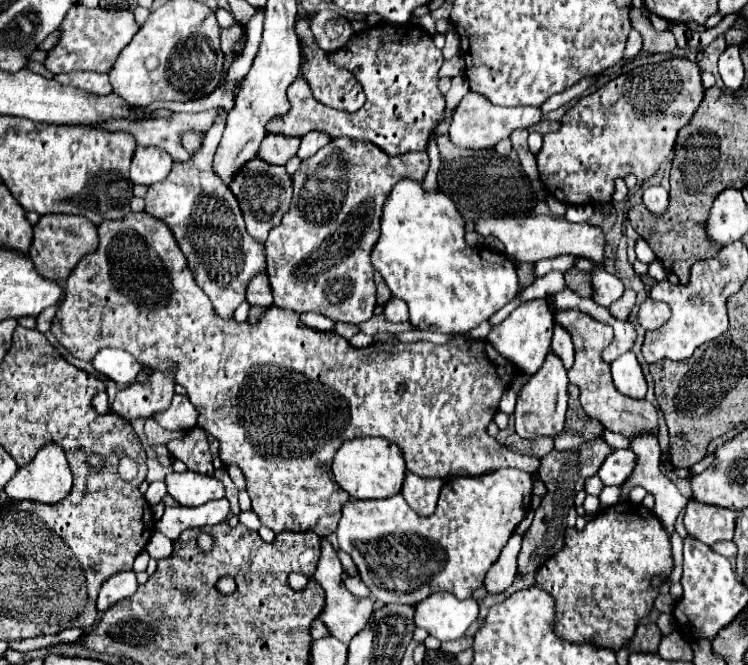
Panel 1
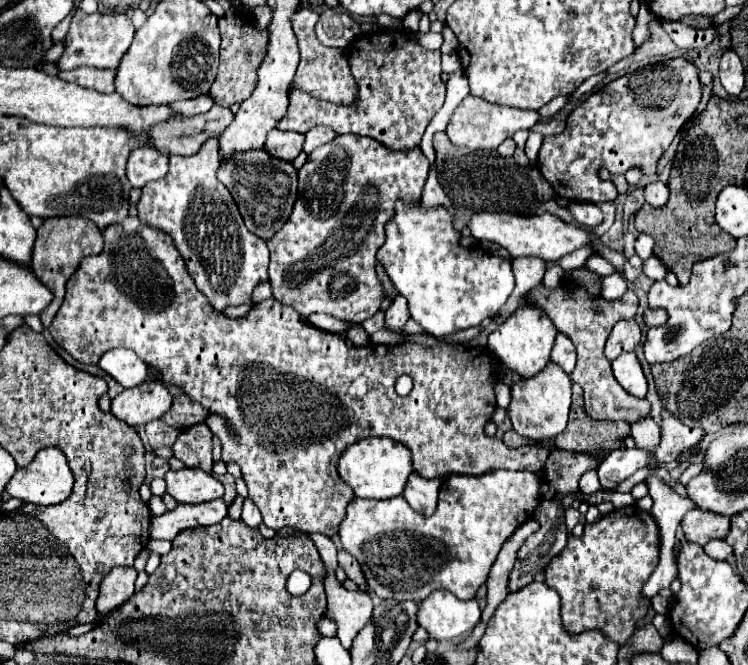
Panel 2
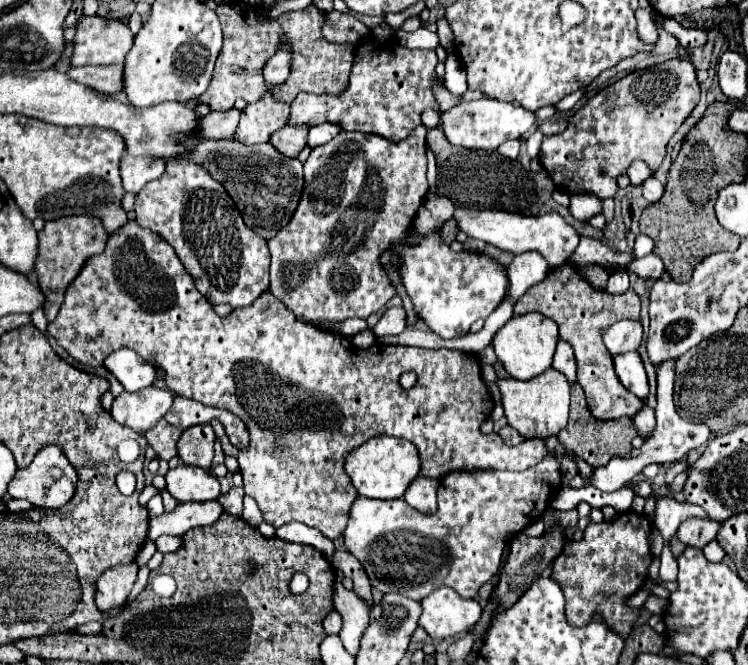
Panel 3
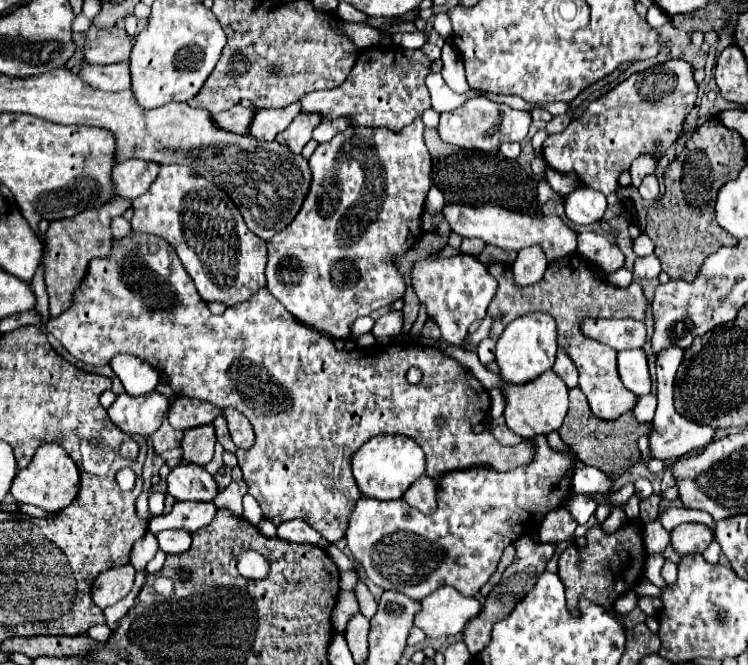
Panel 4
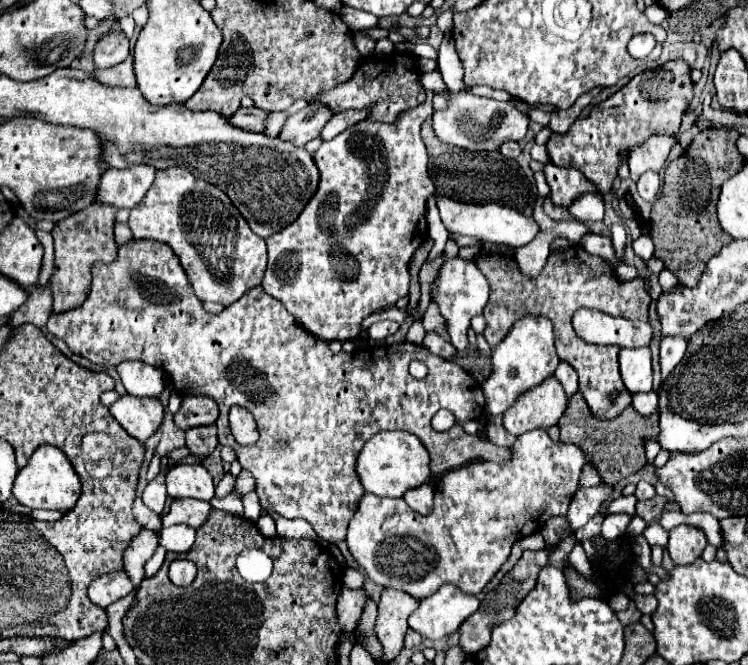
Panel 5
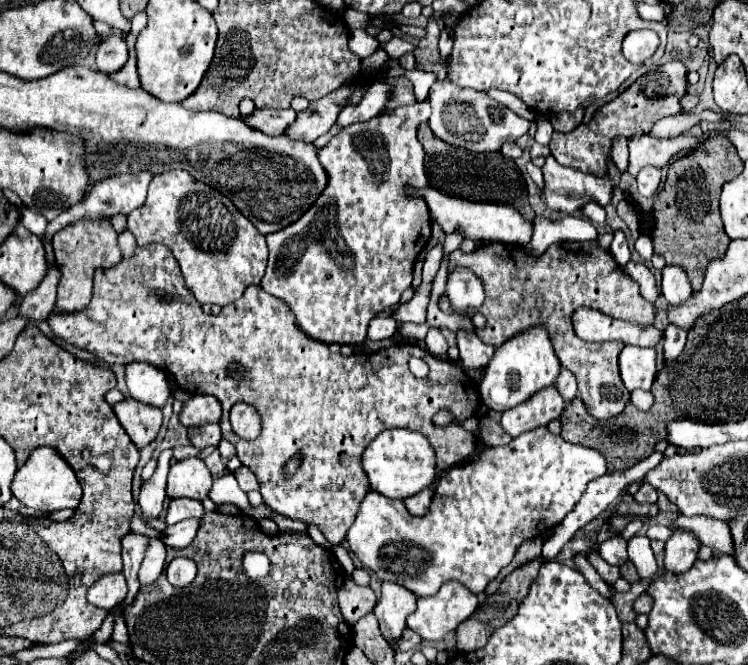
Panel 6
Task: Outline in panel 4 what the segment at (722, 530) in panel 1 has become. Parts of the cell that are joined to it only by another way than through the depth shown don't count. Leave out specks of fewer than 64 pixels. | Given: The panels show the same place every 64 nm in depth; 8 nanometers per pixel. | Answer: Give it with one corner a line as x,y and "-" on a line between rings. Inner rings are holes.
680,524
676,530
670,532
672,536
672,546
680,556
694,554
694,552
704,552
708,544
714,540
712,528
704,528
704,524

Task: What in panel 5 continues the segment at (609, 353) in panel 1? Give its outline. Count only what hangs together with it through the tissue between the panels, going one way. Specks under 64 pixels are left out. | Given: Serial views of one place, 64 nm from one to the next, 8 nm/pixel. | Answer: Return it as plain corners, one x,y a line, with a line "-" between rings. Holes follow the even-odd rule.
578,310
574,314
574,330
580,338
592,344
614,344
618,348
640,348
652,340
648,322
614,318
598,310

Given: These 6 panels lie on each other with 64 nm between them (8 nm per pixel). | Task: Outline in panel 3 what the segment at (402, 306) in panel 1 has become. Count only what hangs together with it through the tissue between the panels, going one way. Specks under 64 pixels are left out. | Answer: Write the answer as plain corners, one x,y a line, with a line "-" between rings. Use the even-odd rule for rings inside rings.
402,306
388,308
380,322
374,328
376,336
390,336
390,334
400,334
406,328
406,310

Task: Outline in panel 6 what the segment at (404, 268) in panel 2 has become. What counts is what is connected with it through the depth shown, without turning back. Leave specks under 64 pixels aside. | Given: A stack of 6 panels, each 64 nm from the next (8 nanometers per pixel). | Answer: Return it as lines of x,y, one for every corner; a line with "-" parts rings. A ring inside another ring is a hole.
462,266
448,272
444,296
448,298
452,312
458,316
468,316
470,310
478,310
486,298
482,280
-
458,330
456,332
456,346
460,350
460,358
466,366
466,370
472,368
486,368
486,364
490,362
494,348
484,344
476,334
468,332
468,330

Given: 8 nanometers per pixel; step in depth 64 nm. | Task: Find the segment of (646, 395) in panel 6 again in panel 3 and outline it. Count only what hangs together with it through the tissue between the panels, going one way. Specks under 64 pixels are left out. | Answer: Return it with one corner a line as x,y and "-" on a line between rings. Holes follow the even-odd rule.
648,404
634,416
634,426
638,430
638,438
642,440
652,438
652,432
656,428
656,418
654,418
654,410

